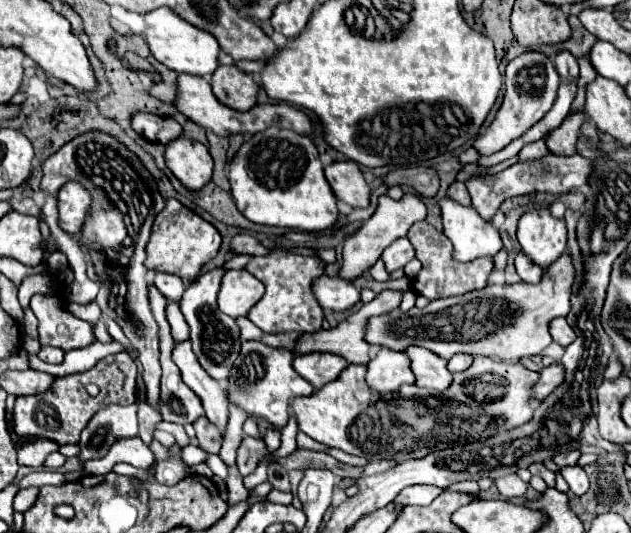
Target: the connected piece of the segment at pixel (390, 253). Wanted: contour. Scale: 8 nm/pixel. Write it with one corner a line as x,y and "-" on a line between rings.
403,236
397,242
393,242
389,248
385,248
385,252
383,252
381,258
387,264
387,272
393,272
397,268
403,268
409,260
415,258
415,248
409,242
409,238

